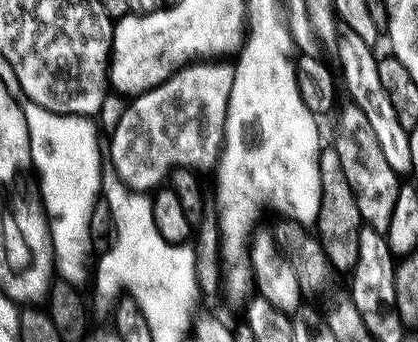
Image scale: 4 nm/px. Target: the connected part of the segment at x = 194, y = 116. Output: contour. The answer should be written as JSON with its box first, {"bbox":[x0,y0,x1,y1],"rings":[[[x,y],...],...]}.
{"bbox":[108,60,234,192],"rings":[[[195,60],[179,68],[158,86],[131,97],[130,107],[119,116],[114,126],[110,150],[108,146],[108,162],[114,165],[111,166],[113,173],[118,174],[119,180],[131,190],[150,192],[161,187],[165,183],[162,181],[165,178],[167,181],[172,172],[179,168],[189,168],[195,172],[213,171],[218,164],[218,155],[222,153],[224,120],[233,79],[234,68],[229,61]]]}

